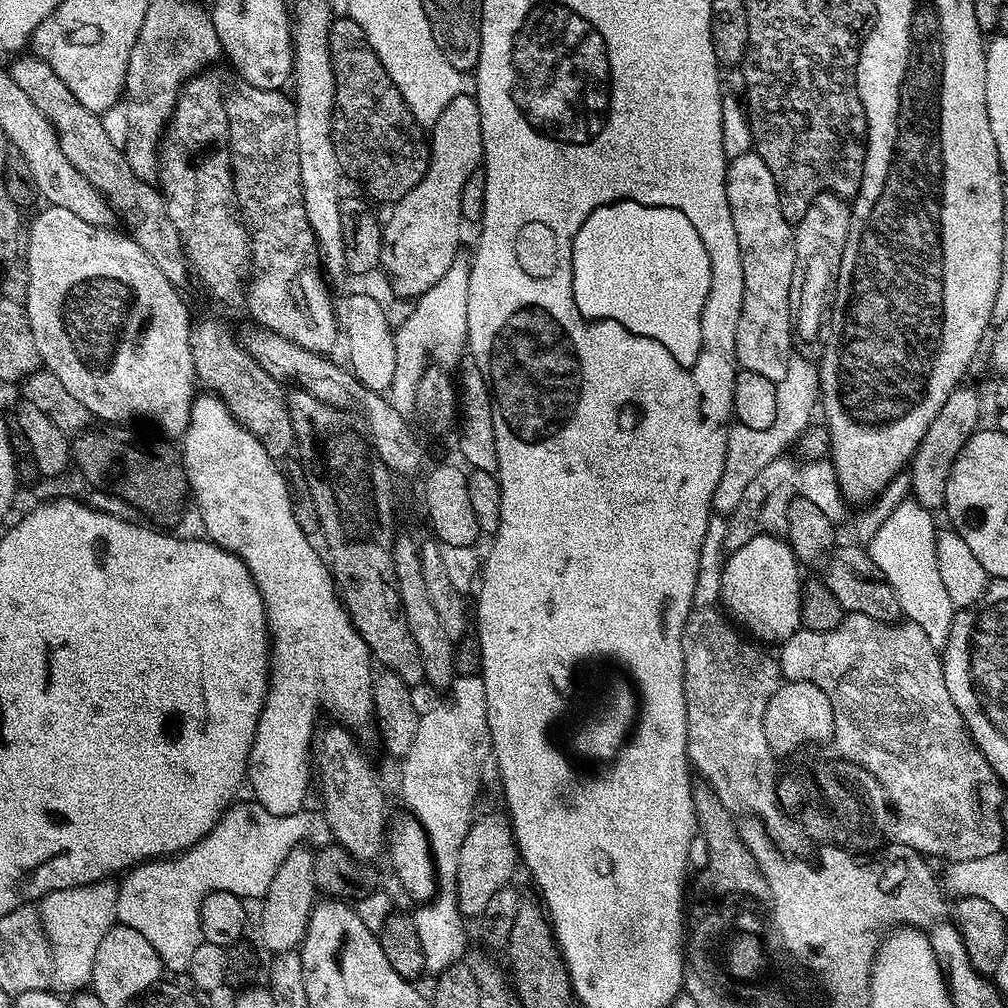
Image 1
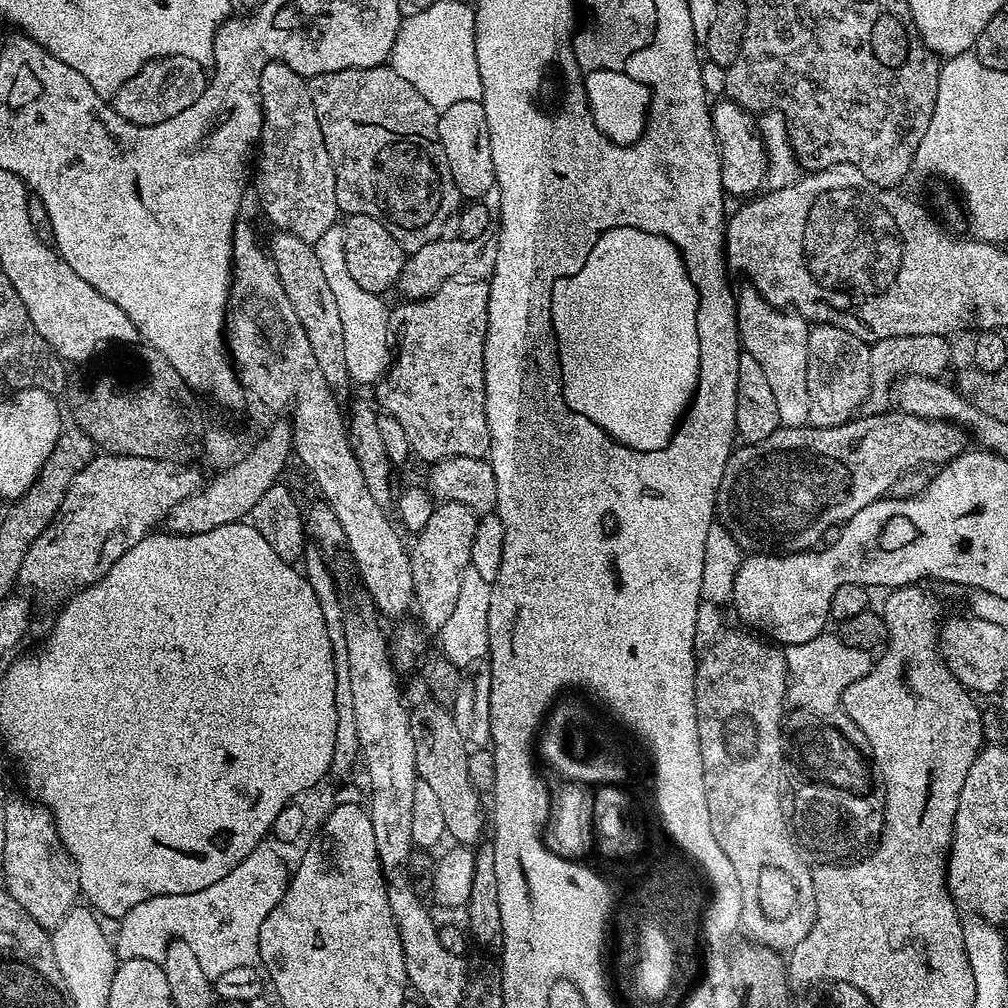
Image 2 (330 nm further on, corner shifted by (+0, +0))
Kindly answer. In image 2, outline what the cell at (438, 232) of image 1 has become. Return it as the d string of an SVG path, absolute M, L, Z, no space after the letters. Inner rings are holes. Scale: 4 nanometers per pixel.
M479 100L454 102L454 106L439 113L438 140L444 151L452 181L458 186L461 197L476 202L493 191L496 175L490 158L490 136L486 126L486 110Z

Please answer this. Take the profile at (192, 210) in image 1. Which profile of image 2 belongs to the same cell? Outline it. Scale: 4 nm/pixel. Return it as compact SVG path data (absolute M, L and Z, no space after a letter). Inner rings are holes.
M163 56L161 60L152 60L142 66L134 78L127 80L117 90L110 103L118 115L126 118L126 122L138 126L154 126L158 122L166 122L166 118L174 118L174 114L182 114L186 106L194 106L194 102L202 98L208 82L205 65L199 64L194 58Z

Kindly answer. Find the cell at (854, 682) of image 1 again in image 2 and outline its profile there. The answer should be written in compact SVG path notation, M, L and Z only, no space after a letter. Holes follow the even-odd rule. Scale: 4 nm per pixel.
M821 634L810 638L810 642L789 644L783 649L784 661L792 675L792 700L804 707L817 709L820 712L833 709L840 687L853 677L863 677L873 666L874 660L869 653L854 646L846 646L839 635Z

